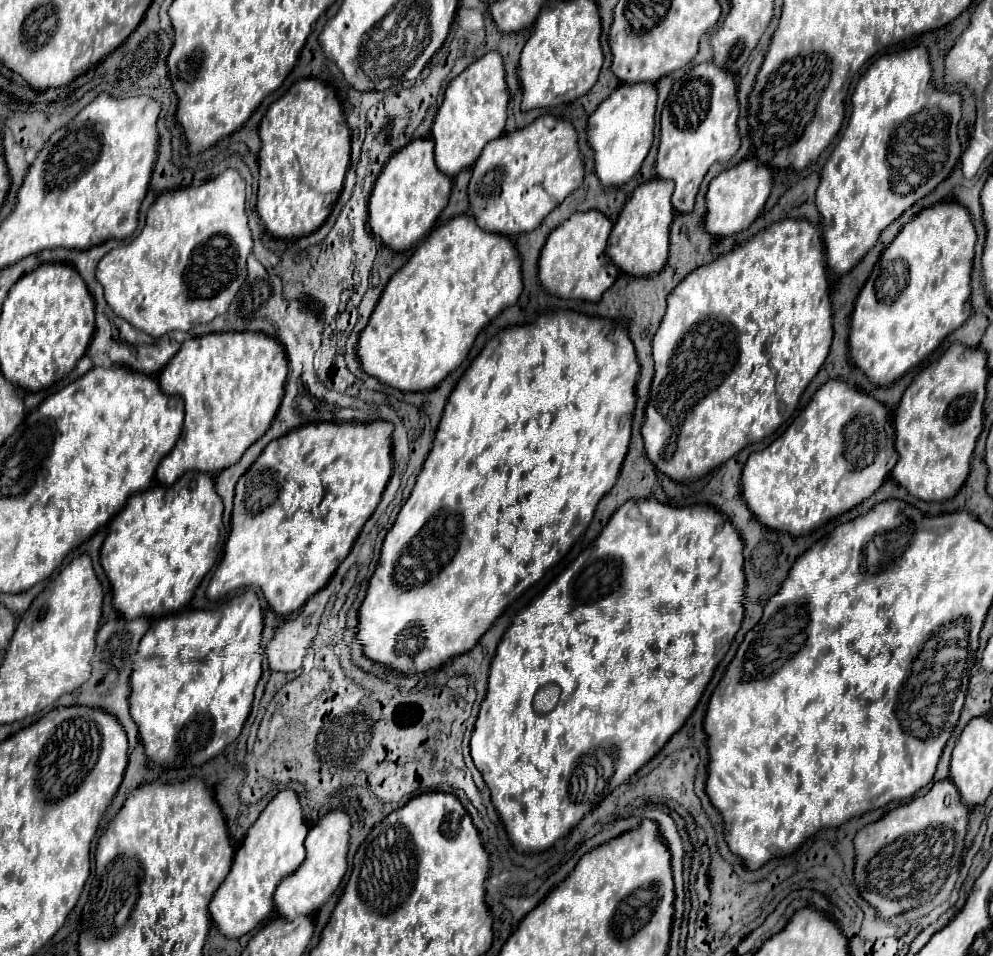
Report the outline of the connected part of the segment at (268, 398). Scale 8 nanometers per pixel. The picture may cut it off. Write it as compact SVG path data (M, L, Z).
M216 332L186 340L158 378L162 392L182 396L186 406L186 420L174 450L162 458L156 470L156 480L162 486L172 486L176 478L188 470L218 474L224 468L236 464L242 454L270 428L284 398L286 376L288 362L282 346L262 332Z

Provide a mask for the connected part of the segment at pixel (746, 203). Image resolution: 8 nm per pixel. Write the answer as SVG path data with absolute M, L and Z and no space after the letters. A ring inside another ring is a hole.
M746 158L736 166L720 172L708 186L706 194L706 230L712 236L732 236L746 230L762 212L772 188L772 172L756 158Z

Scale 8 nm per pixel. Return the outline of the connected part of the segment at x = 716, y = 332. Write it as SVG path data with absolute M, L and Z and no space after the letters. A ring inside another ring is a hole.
M784 218L768 226L766 230L758 232L748 242L732 248L728 254L722 254L720 258L712 260L708 266L700 266L674 288L674 292L668 296L666 316L662 318L662 324L652 338L652 358L654 358L656 376L652 380L650 402L646 406L646 420L642 426L646 456L662 474L666 474L676 482L696 480L706 472L718 468L726 460L730 460L742 448L756 444L766 436L770 436L772 432L776 432L778 426L784 424L794 414L802 392L818 374L832 344L832 304L826 272L824 244L820 230L804 218Z

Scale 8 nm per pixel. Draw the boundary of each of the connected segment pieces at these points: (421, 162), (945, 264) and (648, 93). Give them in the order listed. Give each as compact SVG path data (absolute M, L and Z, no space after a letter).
M418 138L396 152L384 166L368 204L368 222L386 246L406 250L416 246L434 226L440 212L446 208L452 192L452 178L442 174L434 162L434 140Z
M940 202L922 210L914 220L910 220L908 224L904 224L904 228L898 232L898 236L894 238L894 242L882 252L878 264L874 266L870 278L866 280L854 312L852 312L852 326L850 326L850 356L854 360L854 364L870 378L872 384L878 386L886 386L896 382L898 378L902 378L910 368L918 366L932 350L938 348L938 344L954 330L958 330L958 326L962 326L962 322L966 322L966 318L970 316L970 274L972 274L972 260L974 260L974 244L976 244L976 230L972 224L972 218L968 214L968 210L958 204L958 202Z
M652 82L622 84L588 118L588 142L596 158L596 174L604 186L622 186L640 170L654 140L654 112L656 86Z

